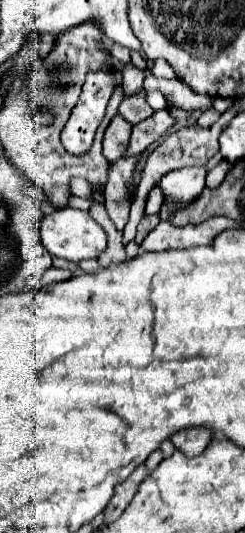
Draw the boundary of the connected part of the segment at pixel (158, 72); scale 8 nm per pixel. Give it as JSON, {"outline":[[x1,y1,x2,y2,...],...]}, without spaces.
{"outline":[[161,58,154,60,152,75,154,77,162,77,162,79,174,79,176,77,176,73,172,71,172,67,166,63,166,60]]}

